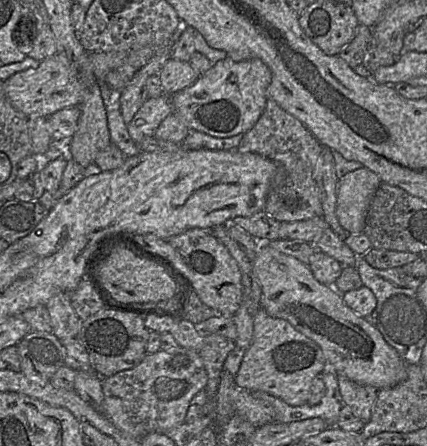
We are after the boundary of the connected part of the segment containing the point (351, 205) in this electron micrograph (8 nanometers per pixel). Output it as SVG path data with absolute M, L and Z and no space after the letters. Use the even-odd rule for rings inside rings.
M364 167L339 178L336 216L348 234L363 233L371 201L381 183L377 174Z

